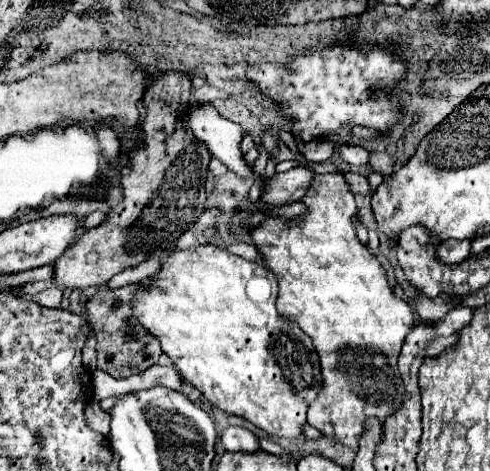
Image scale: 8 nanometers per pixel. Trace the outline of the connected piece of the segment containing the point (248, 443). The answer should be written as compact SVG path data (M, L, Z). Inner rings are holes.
M227 427L221 435L221 443L227 451L245 451L245 453L257 453L261 451L259 439L245 427Z

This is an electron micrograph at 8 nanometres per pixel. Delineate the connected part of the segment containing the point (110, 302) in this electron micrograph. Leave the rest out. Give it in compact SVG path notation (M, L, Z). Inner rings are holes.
M129 283L119 289L99 287L87 301L87 321L97 337L97 367L115 379L137 375L159 361L161 343L133 315L133 299L141 291L139 283Z

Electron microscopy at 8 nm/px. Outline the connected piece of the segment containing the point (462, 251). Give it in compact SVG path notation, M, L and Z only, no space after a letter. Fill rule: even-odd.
M445 241L439 247L439 259L447 261L447 265L461 263L469 255L471 255L471 241Z

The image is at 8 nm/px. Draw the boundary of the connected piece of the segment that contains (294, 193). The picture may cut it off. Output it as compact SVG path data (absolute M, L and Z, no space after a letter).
M303 165L293 167L285 173L277 173L269 179L267 193L263 193L261 199L267 205L283 205L283 203L299 201L305 197L313 179L315 179L315 173Z

